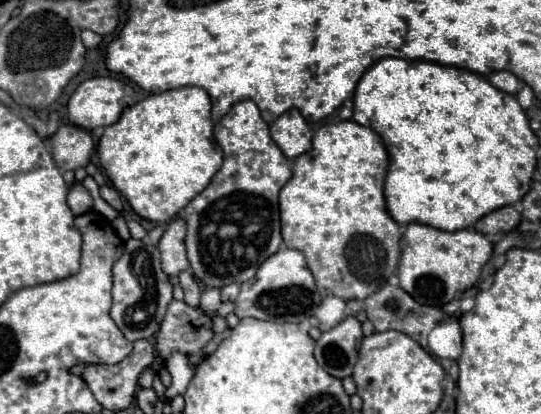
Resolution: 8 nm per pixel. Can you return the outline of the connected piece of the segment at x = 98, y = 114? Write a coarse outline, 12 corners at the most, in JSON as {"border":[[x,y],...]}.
{"border":[[109,76],[79,84],[67,102],[69,122],[93,130],[115,124],[137,102]]}

